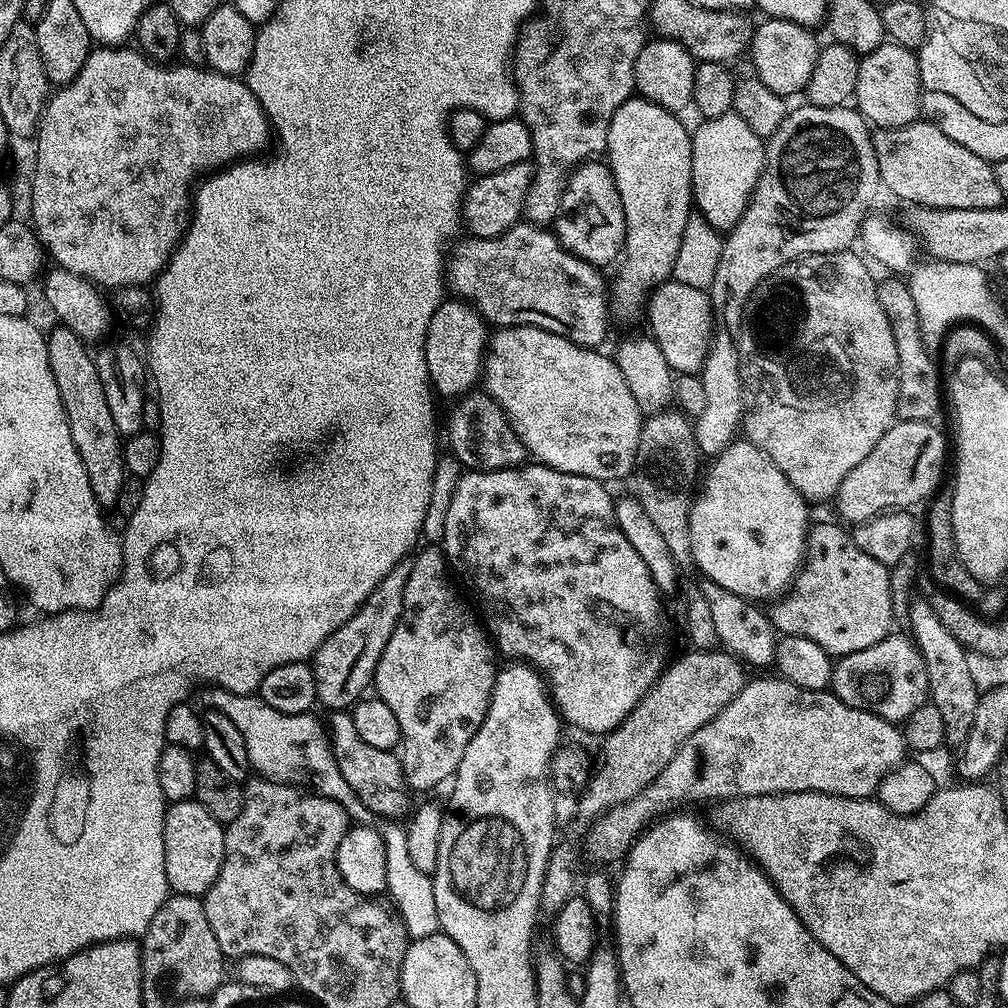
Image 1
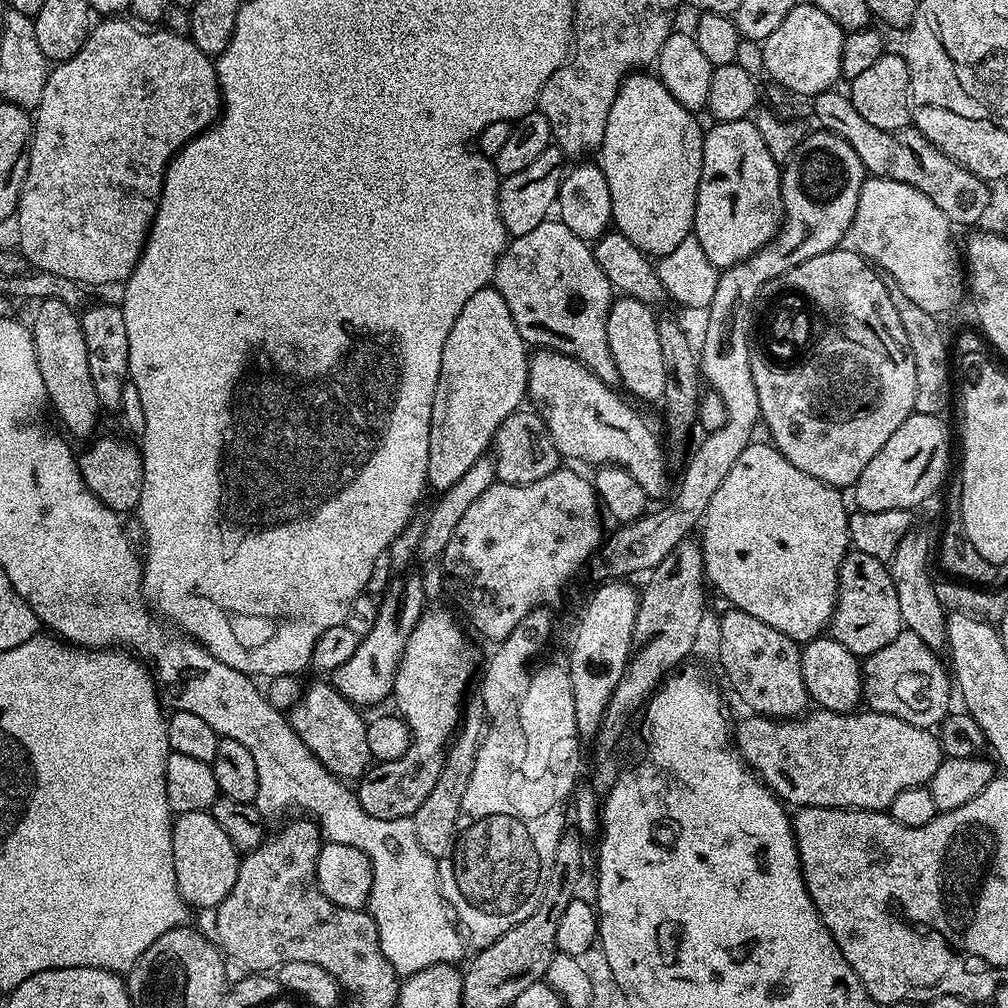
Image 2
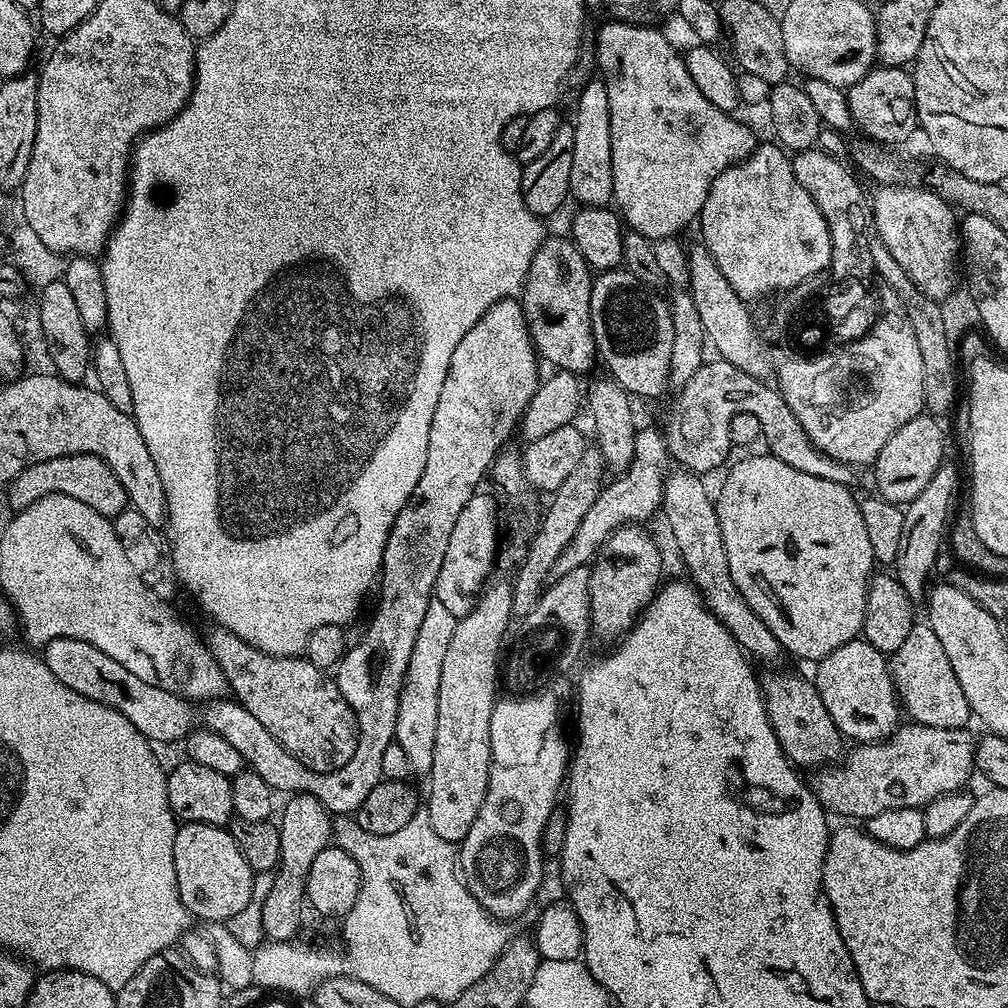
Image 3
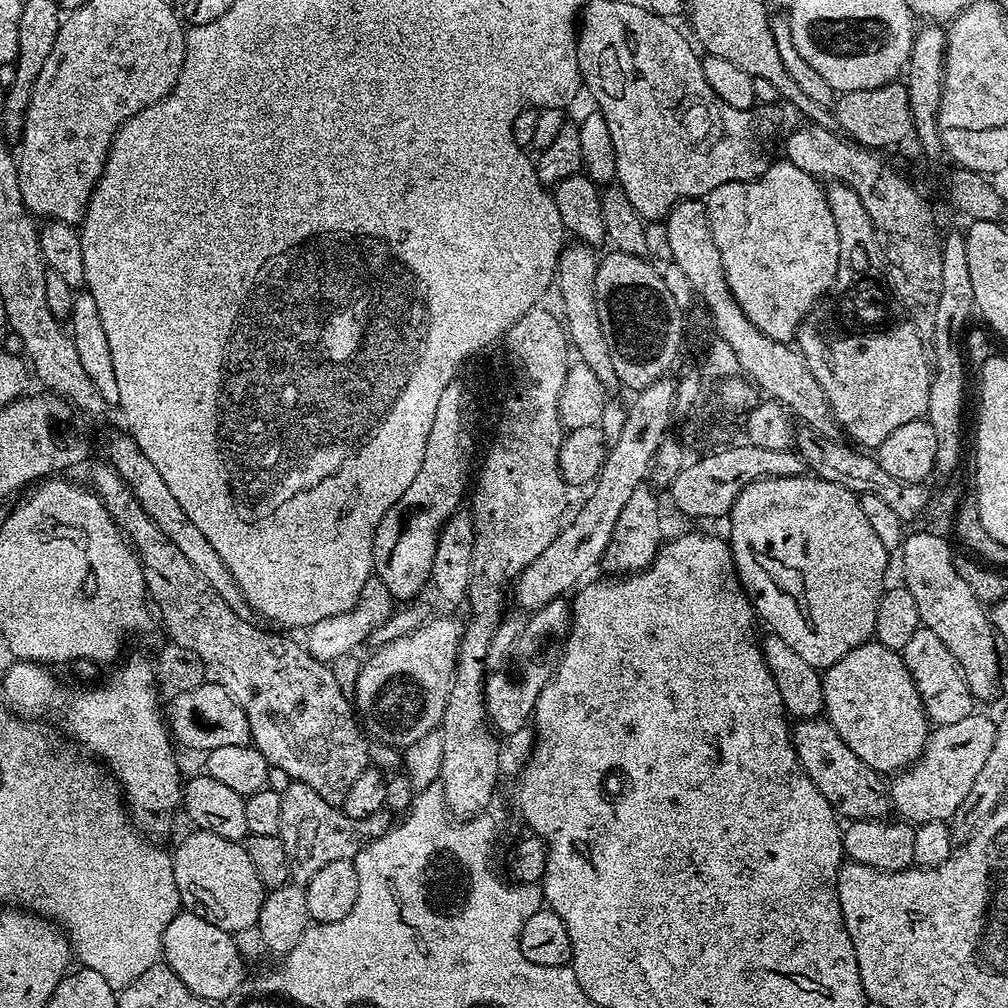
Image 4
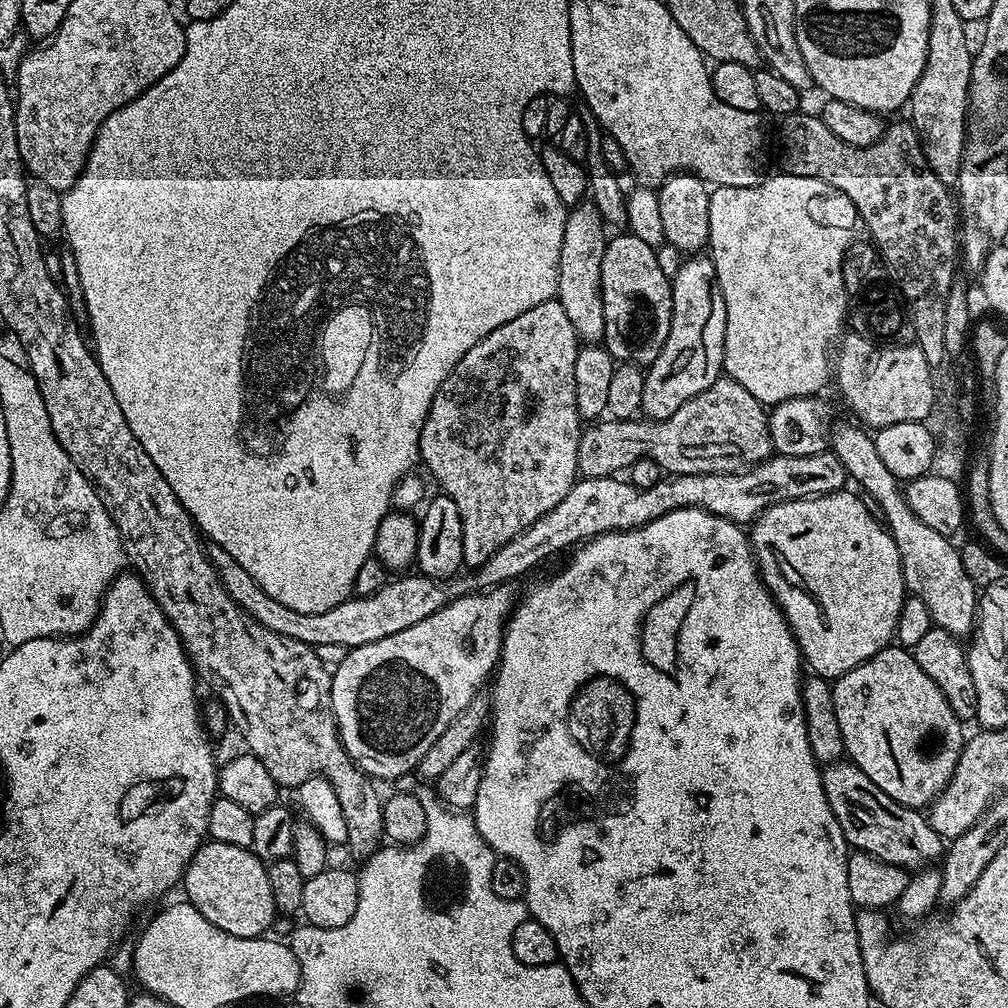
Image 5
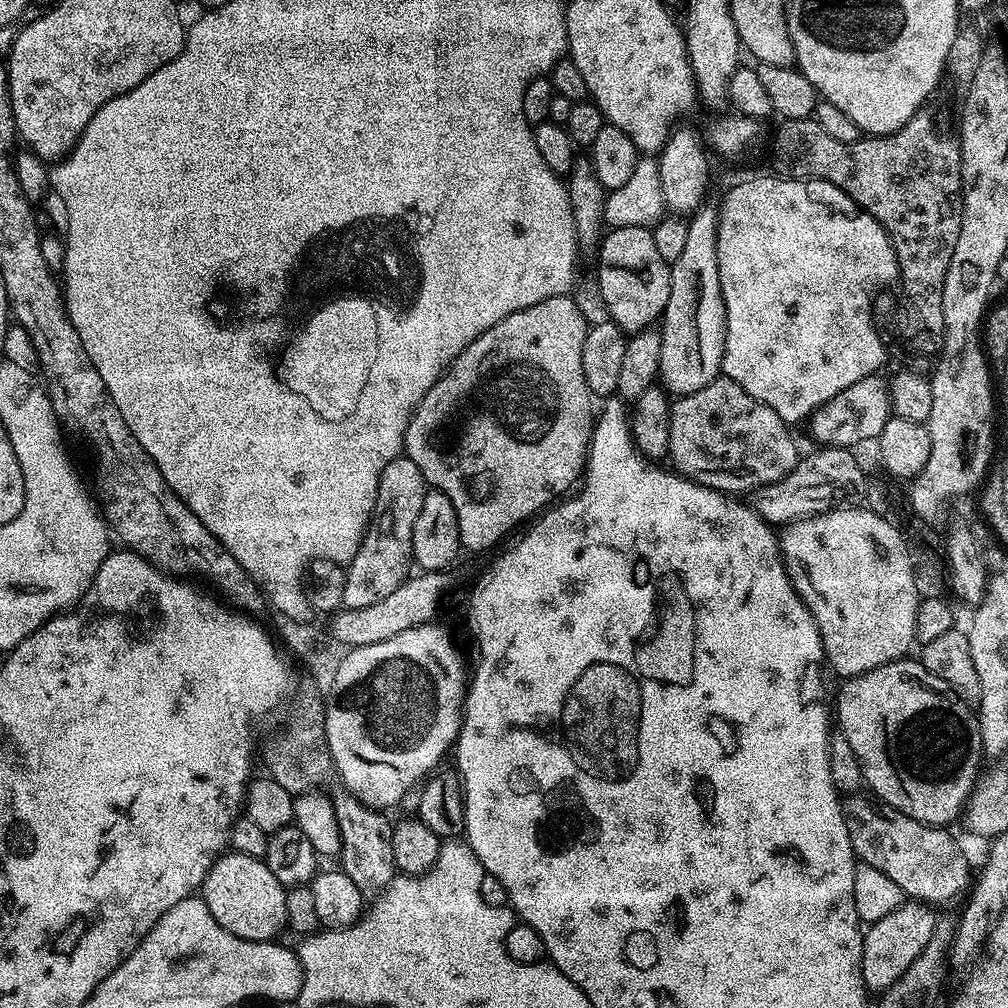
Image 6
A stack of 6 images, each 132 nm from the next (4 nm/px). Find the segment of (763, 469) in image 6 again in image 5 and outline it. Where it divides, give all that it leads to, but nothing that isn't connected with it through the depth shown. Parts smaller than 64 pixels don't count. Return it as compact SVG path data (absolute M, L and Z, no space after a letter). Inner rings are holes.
M721 378L716 380L707 388L702 390L702 394L698 394L694 398L690 398L682 406L678 406L678 410L674 410L674 414L670 414L670 418L649 422L644 418L604 418L599 422L592 422L587 425L580 433L580 441L578 442L578 472L581 477L585 476L616 476L628 470L636 460L641 457L650 457L658 464L660 469L665 473L681 476L682 474L718 474L719 472L743 472L751 470L757 464L768 459L773 455L772 439L770 438L770 426L768 425L768 412L765 405L758 402L758 398L754 398L754 394L750 394L750 390L746 390L746 386L742 386L738 382Z

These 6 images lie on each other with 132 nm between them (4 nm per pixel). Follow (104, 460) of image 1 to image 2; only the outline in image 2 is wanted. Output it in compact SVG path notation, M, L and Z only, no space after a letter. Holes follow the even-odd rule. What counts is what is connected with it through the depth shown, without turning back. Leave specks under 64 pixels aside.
M45 298L37 306L39 308L31 329L44 391L49 402L51 400L58 409L65 428L76 438L86 438L95 430L102 409L90 376L85 335L82 334L79 315L56 299Z

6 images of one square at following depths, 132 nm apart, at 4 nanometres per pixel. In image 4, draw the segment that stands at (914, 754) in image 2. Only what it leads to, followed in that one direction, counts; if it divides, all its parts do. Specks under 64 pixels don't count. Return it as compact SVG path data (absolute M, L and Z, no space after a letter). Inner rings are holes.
M973 714L958 722L941 724L931 729L928 744L920 759L911 768L904 769L890 784L890 799L893 809L901 812L905 821L919 826L930 822L951 821L962 806L970 786L978 779L990 750L994 747L997 721L988 716Z

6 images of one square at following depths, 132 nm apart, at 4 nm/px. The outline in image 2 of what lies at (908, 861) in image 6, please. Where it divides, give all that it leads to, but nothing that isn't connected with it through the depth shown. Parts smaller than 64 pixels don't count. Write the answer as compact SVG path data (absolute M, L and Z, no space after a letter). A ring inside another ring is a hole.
M729 607L727 611L720 620L720 664L724 667L725 678L740 695L741 702L755 715L771 716L773 720L791 720L805 715L809 711L810 701L806 682L802 678L801 645L786 634L774 630L774 626L766 626L766 622L754 618L754 614L746 614L734 607Z

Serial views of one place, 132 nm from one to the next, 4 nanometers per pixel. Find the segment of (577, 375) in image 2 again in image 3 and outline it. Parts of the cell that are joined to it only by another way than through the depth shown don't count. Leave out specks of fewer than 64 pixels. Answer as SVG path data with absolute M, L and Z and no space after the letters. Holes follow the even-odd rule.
M676 470L665 479L664 502L662 512L668 515L668 528L672 531L672 540L688 567L687 575L691 583L696 585L704 604L730 630L730 634L738 642L741 650L753 661L761 660L764 666L772 666L779 656L783 657L783 646L770 634L770 626L750 610L750 602L742 598L742 590L734 582L730 574L730 562L726 562L726 546L722 542L722 526L718 522L718 514L713 497L708 497L699 475L687 470ZM673 475L673 476L672 476ZM692 575L692 576L691 576ZM756 659L756 660L755 660Z

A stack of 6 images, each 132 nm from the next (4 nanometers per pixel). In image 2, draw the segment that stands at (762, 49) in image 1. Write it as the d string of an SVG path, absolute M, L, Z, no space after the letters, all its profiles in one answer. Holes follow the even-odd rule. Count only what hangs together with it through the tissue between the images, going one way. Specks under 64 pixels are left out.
M802 2L786 14L786 18L770 38L762 41L764 68L776 84L781 84L796 96L814 98L823 92L833 91L836 80L841 79L842 46L845 31L834 22L834 18L822 14L815 2Z

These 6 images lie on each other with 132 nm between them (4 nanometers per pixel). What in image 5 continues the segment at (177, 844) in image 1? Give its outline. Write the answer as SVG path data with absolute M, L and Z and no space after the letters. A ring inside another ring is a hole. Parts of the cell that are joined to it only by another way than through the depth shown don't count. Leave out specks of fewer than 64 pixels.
M209 839L200 845L184 872L182 889L187 903L193 904L218 930L238 938L260 938L278 916L274 894L270 894L270 878L265 861L251 848L230 846L226 842Z

